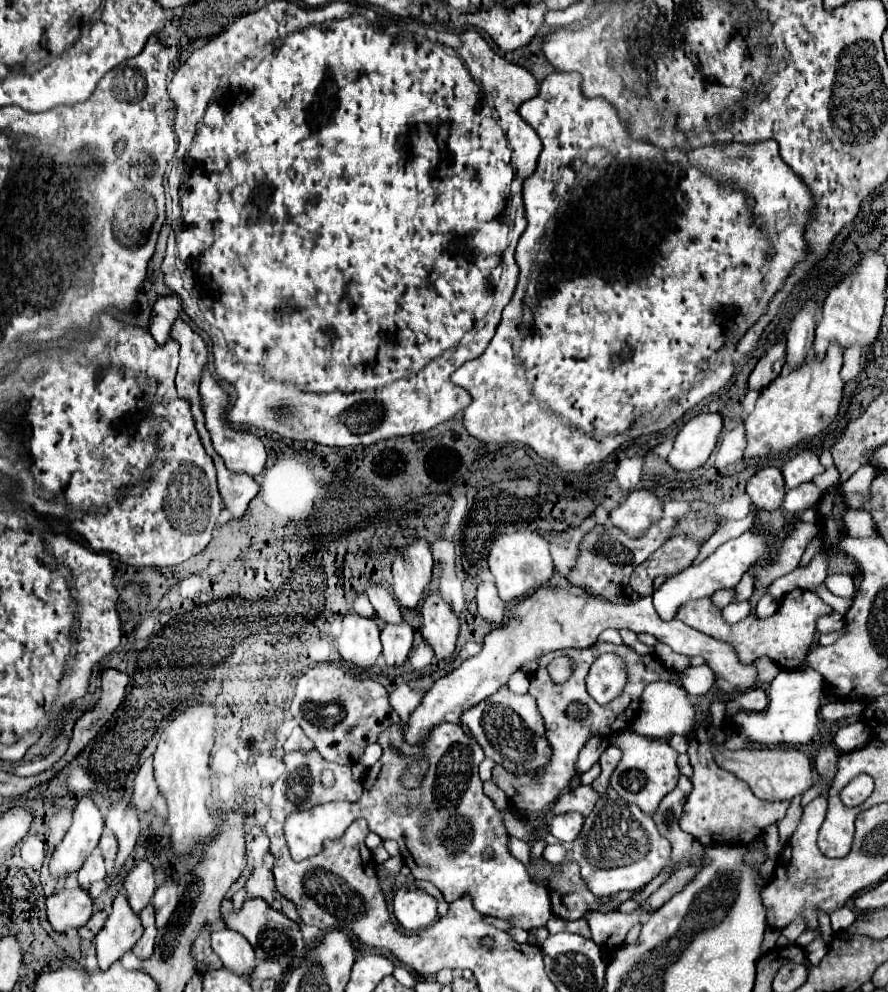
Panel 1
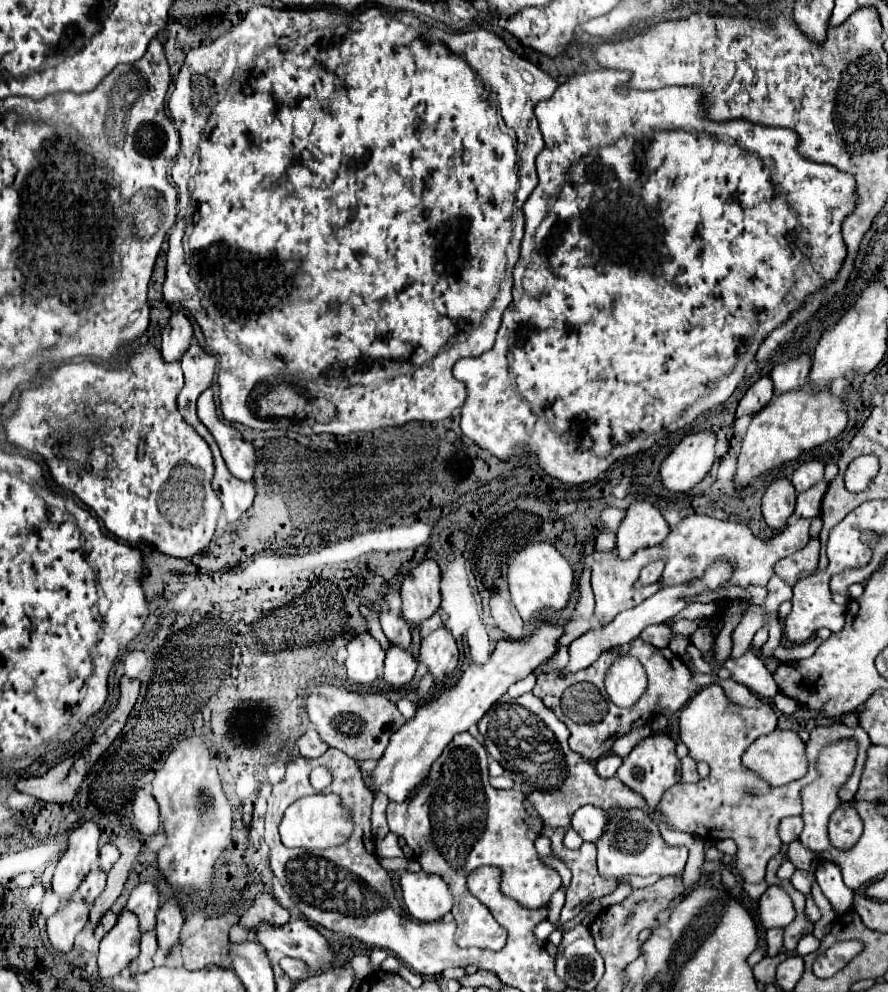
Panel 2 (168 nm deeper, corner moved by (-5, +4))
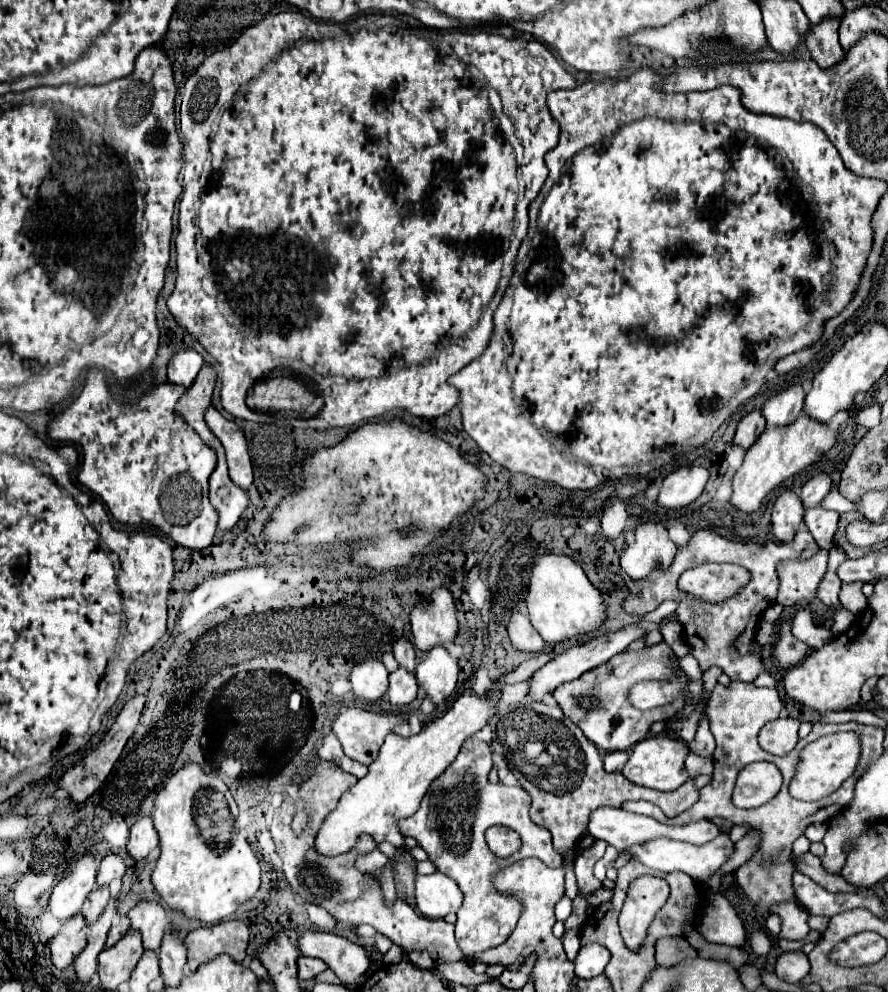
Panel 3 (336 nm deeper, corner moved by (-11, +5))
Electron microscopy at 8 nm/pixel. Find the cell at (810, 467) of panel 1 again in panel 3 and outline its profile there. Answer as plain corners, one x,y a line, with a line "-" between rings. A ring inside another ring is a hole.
817,474
813,476
801,490
801,502
805,508
815,508
821,504
821,500
829,494
831,490
831,478
827,474

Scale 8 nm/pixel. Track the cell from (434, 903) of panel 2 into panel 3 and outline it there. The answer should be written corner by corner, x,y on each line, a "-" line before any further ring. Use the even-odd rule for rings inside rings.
435,872
431,876
417,876
415,880
415,898
417,898
417,908
423,916
427,918
443,918
449,912
457,912
461,902
463,902
463,892
461,888
455,884
455,880
451,880
449,876

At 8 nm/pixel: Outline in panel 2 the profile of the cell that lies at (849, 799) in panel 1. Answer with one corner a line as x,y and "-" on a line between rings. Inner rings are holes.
719,685
703,687
681,711
679,731
681,731
683,743
689,749
689,757
705,761
711,767
711,773
709,777
701,779
695,785
673,785
657,805
661,813
667,817
669,827
677,831
685,831
711,841
731,837
739,847
737,869
741,871
743,879
749,883
759,883
765,879
767,861
773,855
777,855
781,849
781,839
777,835
779,819
789,815
801,815
801,789
818,777
817,757
826,743
837,743
839,737
857,741
855,771
851,773
849,781
845,781
845,785
841,785
839,789
841,801
853,801
859,789
861,769
867,758
866,751
871,745
869,735
862,727
847,727
843,723
835,723
831,727
815,727
810,733
809,741
805,743
807,775
789,785
771,789
741,765
741,753
757,737
767,735
776,729
778,718
773,710
774,706
769,703
765,703
759,709
739,707
737,703
731,703
725,697

